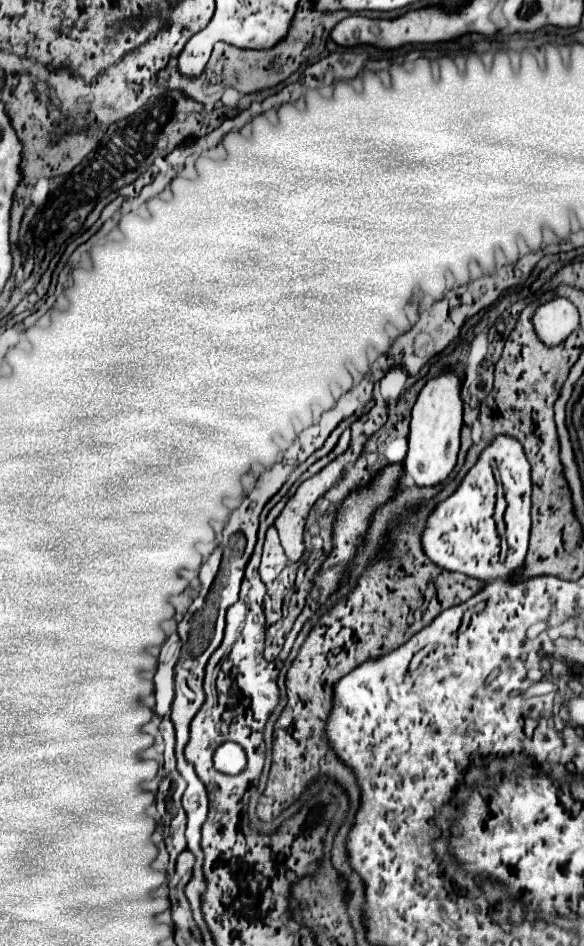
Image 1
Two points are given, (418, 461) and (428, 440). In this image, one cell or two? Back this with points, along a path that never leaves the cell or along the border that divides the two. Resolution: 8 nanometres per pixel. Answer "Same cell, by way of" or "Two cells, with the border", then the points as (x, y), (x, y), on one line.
Same cell, by way of (426, 451)

